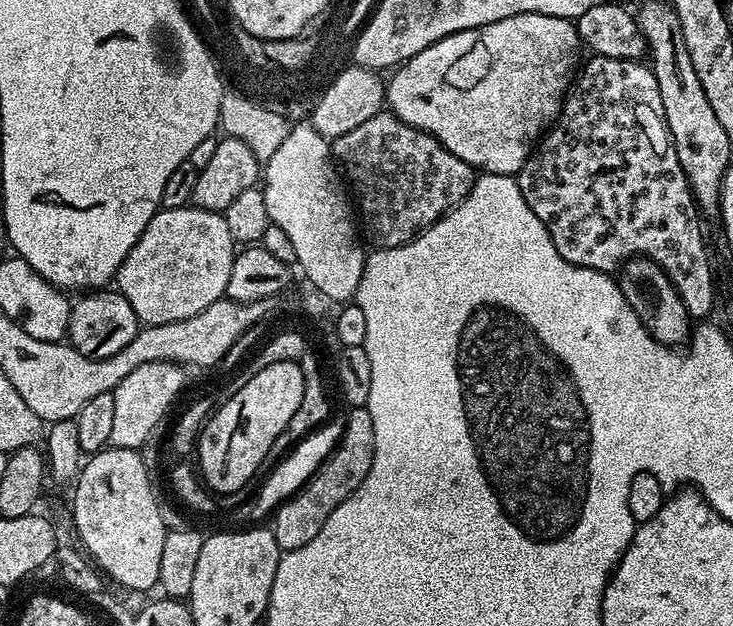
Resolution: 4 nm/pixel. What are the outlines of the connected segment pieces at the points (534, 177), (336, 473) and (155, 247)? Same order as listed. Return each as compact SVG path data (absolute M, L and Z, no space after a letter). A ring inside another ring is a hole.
M597 55L591 59L583 61L565 95L559 116L535 145L528 161L520 167L520 198L534 210L539 224L550 234L552 246L558 250L563 263L572 264L578 270L612 274L633 258L647 258L672 279L689 317L711 317L712 303L716 300L712 264L708 261L708 248L700 233L701 217L696 201L692 199L692 187L678 162L672 135L660 111L658 82L649 79L643 88L636 81L642 66L640 60L620 61ZM612 68L620 68L620 88L625 92L620 112L612 112ZM643 92L648 95L648 104L640 104Z
M367 407L352 408L349 413L349 416L343 417L344 432L333 451L321 462L316 472L274 512L276 521L271 521L270 527L281 553L296 552L298 546L312 544L314 538L320 536L322 525L330 518L330 514L334 514L338 510L338 506L342 506L346 502L346 498L350 498L354 494L354 490L358 490L362 486L362 482L368 479L370 466L376 463L375 419L370 415Z
M195 206L161 208L154 218L150 218L146 230L142 230L138 242L134 242L130 254L126 254L122 266L116 271L114 284L126 302L130 302L141 325L178 322L206 310L206 306L222 299L226 282L230 282L230 266L237 251L223 214Z

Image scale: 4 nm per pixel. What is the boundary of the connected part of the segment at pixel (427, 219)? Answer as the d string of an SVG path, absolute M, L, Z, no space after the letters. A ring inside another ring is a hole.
M388 110L335 137L330 145L346 180L348 175L359 215L364 215L381 248L405 247L419 232L429 231L433 224L439 224L441 218L463 205L472 190L474 170L469 164L450 154L429 132L402 122Z

